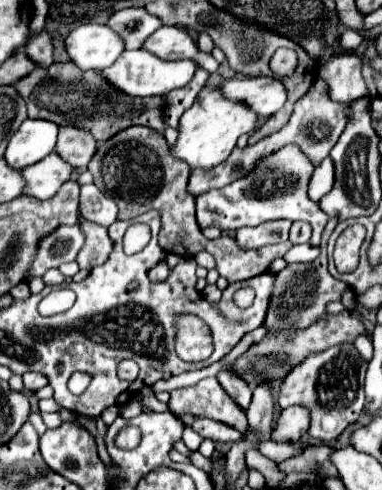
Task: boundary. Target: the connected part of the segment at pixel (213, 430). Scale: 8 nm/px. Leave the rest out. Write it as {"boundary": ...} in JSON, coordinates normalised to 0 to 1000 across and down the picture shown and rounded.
{"boundary":[[[510,855],[500,871],[510,884],[521,884],[537,896],[558,896],[563,904],[615,904],[631,892],[631,884],[615,880],[615,871],[594,871],[589,863],[558,855]]]}

